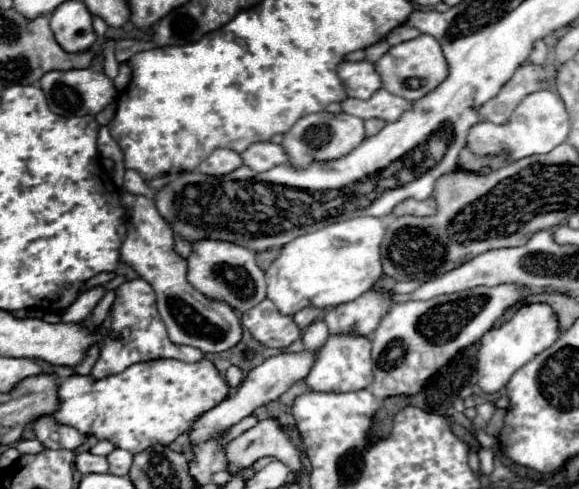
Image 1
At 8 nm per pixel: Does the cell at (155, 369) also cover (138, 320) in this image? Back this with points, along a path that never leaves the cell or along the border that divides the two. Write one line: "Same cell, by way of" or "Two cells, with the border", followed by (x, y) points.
Two cells, with the border (115, 374), (120, 374), (120, 372), (129, 368), (132, 364), (157, 360), (158, 358), (176, 359), (189, 363), (194, 362)

